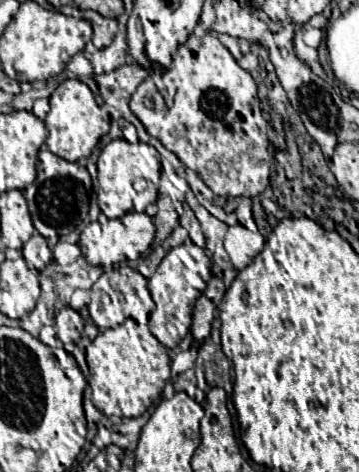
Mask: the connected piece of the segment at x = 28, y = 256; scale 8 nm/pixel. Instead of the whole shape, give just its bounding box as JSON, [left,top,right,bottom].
[23,233,51,271]

